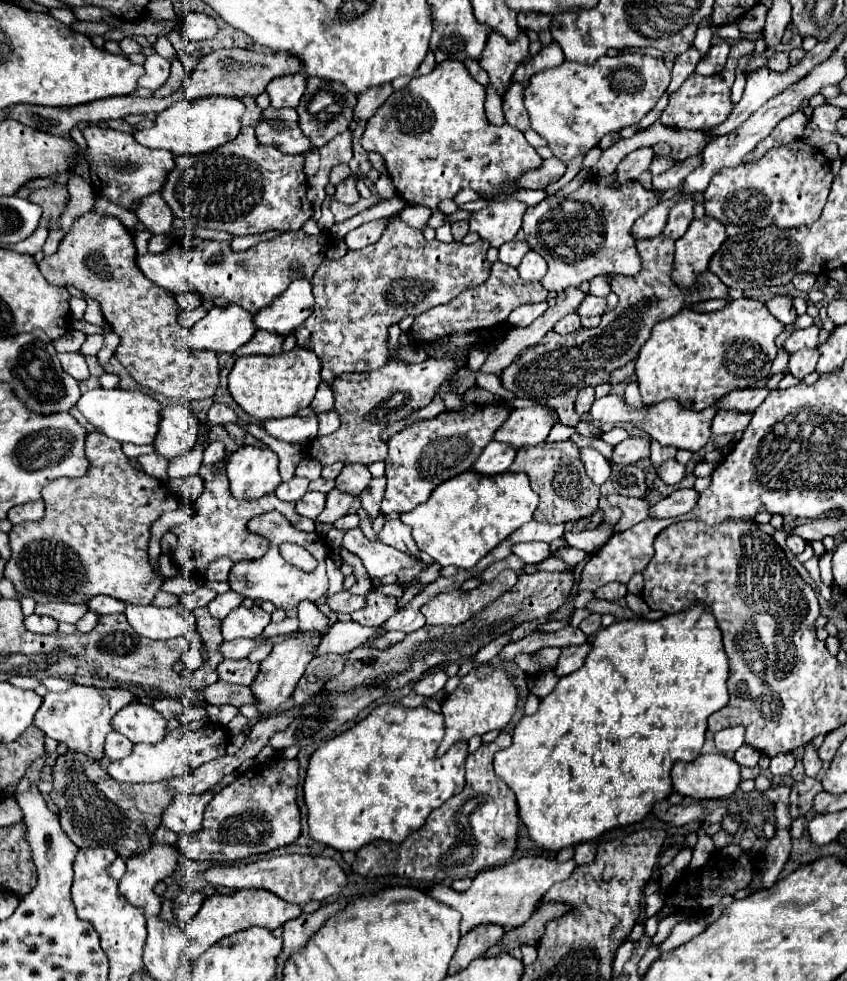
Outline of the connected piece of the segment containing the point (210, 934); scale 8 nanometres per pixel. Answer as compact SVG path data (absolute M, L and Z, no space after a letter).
M240 889L234 895L210 895L206 897L204 905L196 913L196 917L188 923L188 937L190 941L200 941L200 955L218 943L220 939L250 929L250 927L264 927L268 931L284 925L288 919L296 919L302 915L300 905L292 905L274 893L268 893L266 889Z

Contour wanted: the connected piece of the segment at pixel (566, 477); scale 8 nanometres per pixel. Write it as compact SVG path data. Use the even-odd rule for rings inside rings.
M572 441L560 443L540 443L536 447L524 447L516 453L510 473L526 473L530 477L532 489L540 495L540 503L534 511L536 521L546 523L576 523L578 519L590 517L598 509L600 487L592 485L592 479L586 475L584 465L578 457L578 447Z

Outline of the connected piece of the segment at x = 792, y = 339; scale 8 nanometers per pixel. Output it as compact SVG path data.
M812 325L808 329L798 329L794 331L782 345L788 353L800 351L800 349L814 349L818 347L818 327Z

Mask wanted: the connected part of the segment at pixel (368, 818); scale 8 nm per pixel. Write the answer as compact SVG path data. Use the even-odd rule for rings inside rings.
M380 705L372 713L358 721L348 731L322 743L310 757L304 801L308 807L310 839L330 845L338 851L358 851L362 845L374 839L386 839L402 843L412 831L420 829L432 809L444 805L450 797L462 793L465 786L465 760L467 741L454 744L442 757L436 757L436 749L444 737L442 713L434 713L428 707L406 709L402 705Z

